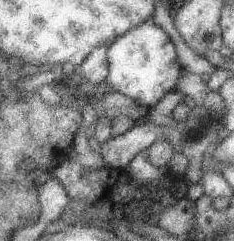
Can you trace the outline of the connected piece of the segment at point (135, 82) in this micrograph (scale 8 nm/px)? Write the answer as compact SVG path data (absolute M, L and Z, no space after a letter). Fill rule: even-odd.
M155 17L129 30L127 34L120 35L111 43L108 56L108 82L114 87L114 91L128 95L150 108L157 105L165 93L175 91L184 73L175 42Z

